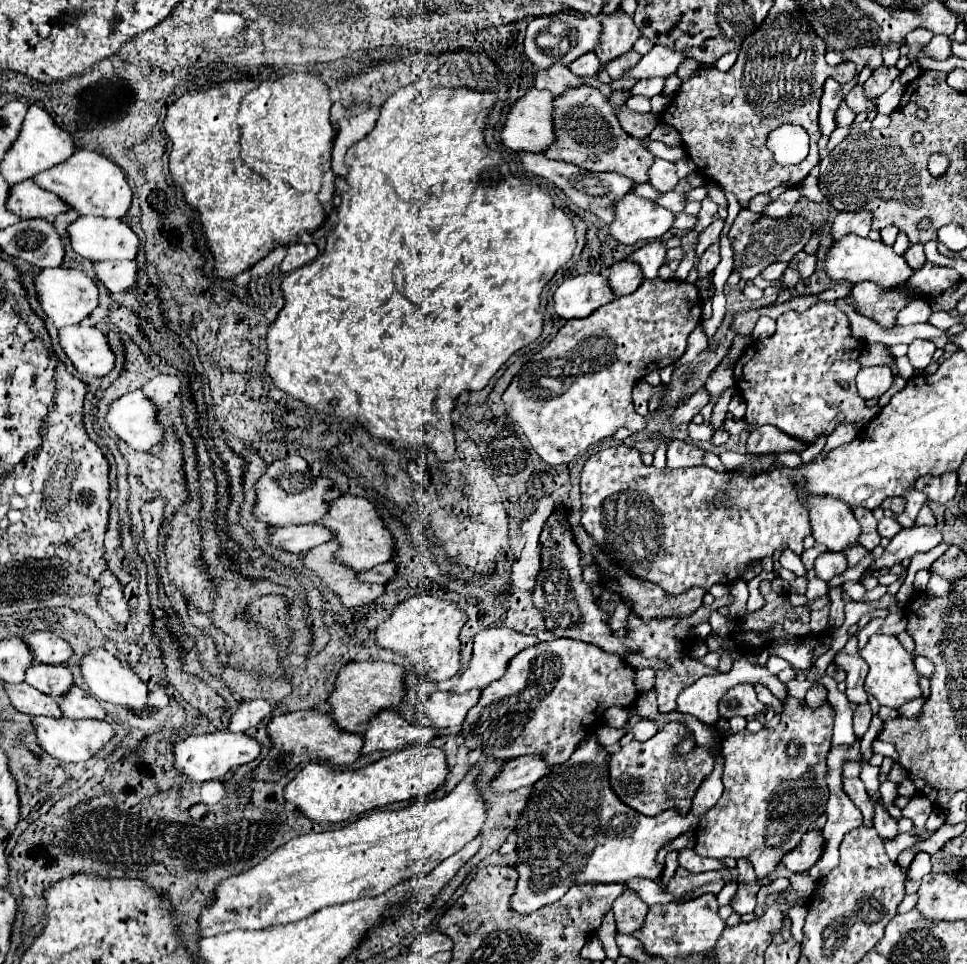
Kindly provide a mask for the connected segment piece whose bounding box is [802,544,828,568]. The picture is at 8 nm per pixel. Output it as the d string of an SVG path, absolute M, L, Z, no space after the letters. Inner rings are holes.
M814 544L810 550L804 550L804 554L802 554L802 562L804 562L804 566L806 566L806 568L812 568L816 556L822 554L822 552L826 552L826 550L828 550L828 548L826 548L826 546L820 546L820 544Z

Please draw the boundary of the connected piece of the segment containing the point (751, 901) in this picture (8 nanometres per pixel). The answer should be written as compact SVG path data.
M738 860L738 872L744 874L744 882L738 882L738 890L734 894L734 898L730 900L730 906L734 908L736 914L748 914L754 910L756 906L756 894L760 890L758 882L756 882L756 874L752 870L752 864L746 860Z

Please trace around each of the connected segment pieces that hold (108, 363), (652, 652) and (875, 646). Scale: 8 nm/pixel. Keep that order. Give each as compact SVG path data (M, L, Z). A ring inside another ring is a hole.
M84 324L66 326L60 330L62 348L80 374L104 376L114 368L114 352L108 344L108 336L98 328Z
M700 606L688 618L662 618L662 620L648 620L648 622L644 622L642 618L638 618L636 614L630 614L630 630L626 632L630 646L636 646L642 656L646 656L646 658L658 656L658 658L666 660L668 666L670 666L666 672L656 672L656 684L654 684L654 688L658 690L660 712L672 712L672 710L676 710L676 698L678 698L678 694L686 686L690 686L692 682L696 682L700 676L718 674L714 668L708 668L708 666L704 666L698 660L694 660L694 658L688 656L688 642L692 642L690 630L694 626L698 626L700 622L708 622L710 612L712 612L712 608Z
M874 634L868 642L868 646L860 650L860 656L870 666L864 688L868 694L874 694L882 706L890 706L890 708L898 710L902 704L906 704L922 694L920 686L918 686L918 672L914 668L914 654L906 652L896 636Z

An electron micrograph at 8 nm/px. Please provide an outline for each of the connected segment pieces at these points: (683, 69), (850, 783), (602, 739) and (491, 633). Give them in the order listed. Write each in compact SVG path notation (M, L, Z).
M686 60L680 68L678 68L678 72L676 72L676 76L684 82L684 80L688 80L696 70L700 70L700 68L704 68L704 64L700 64L700 62L696 62L696 60Z
M844 778L844 792L852 798L856 808L864 816L864 824L870 828L872 820L874 820L874 810L872 810L872 802L864 790L864 782L860 778Z
M628 722L624 728L620 728L620 730L610 728L610 726L602 726L602 728L596 732L596 740L598 740L600 746L608 748L608 746L612 746L612 744L618 744L618 740L626 734L628 728L630 728L630 722Z
M490 628L488 632L480 632L474 638L474 654L472 654L472 662L470 668L460 676L460 684L452 688L452 692L466 692L472 688L486 688L488 684L492 684L494 680L500 680L500 676L504 676L504 670L508 668L508 662L522 652L524 648L530 648L534 644L538 644L534 636L526 636L520 634L512 628Z

